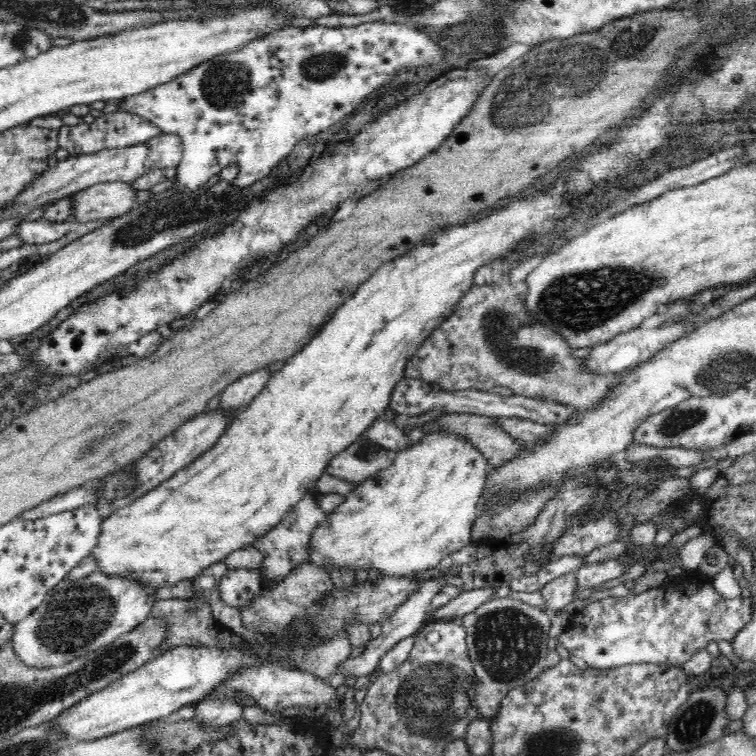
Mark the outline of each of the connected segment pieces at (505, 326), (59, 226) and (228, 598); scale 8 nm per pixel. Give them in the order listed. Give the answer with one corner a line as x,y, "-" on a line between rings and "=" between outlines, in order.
509,273
501,276
492,285
480,286
473,282
454,306
454,312
421,342
416,352
413,352
411,361
407,362
405,374
429,383
437,382
442,389
452,392
466,389
486,392
494,386
507,386
512,389
514,395
548,399
572,406
574,409
592,408
597,405
612,387
620,384
630,370
623,371
622,374
604,374
604,376
588,374
583,370
583,358
570,355
574,348
564,340
563,336
551,328
536,324
535,320
530,320
524,305
527,294
528,287
525,281
510,281
=
72,216
64,222
50,222
47,219
37,219
35,221
22,221
15,232
16,235
28,244
44,244
60,240
66,236
70,230
74,230
=
258,569
228,571
219,583
219,595
227,606
240,608
242,605
247,605
265,588
271,587
278,582
282,582
282,579
276,581
262,579

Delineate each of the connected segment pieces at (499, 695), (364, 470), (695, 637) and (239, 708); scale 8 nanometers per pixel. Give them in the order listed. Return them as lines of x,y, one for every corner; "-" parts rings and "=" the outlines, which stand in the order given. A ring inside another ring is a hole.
509,596
484,601
462,617
468,654
477,676
475,699
480,718
495,717
509,690
534,680
547,667
551,617
546,611
=
362,435
346,450
338,452
325,472
330,476
359,485
367,478
374,478
380,470
386,470
388,466
392,466
397,453
373,443
=
693,572
686,578
667,580
662,586
653,587
639,594
632,591
624,597
606,597
590,603
571,615
567,626
558,637
558,644
564,645
570,654
579,656
590,667
613,669
629,664
652,662
683,666
692,655
706,650
710,642
732,642
737,632
752,618
753,600
745,597
724,599
712,587
711,577
=
208,699
195,704
195,720
209,726
220,728
243,716
243,703
232,699

